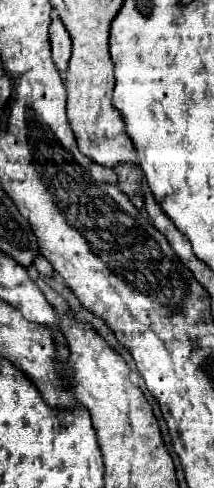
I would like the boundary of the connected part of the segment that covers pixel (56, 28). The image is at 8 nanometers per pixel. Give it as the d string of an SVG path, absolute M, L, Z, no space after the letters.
M54 16L52 24L50 24L50 46L52 46L52 58L54 58L56 68L60 72L64 72L68 68L72 44L70 44L70 36L58 16Z

